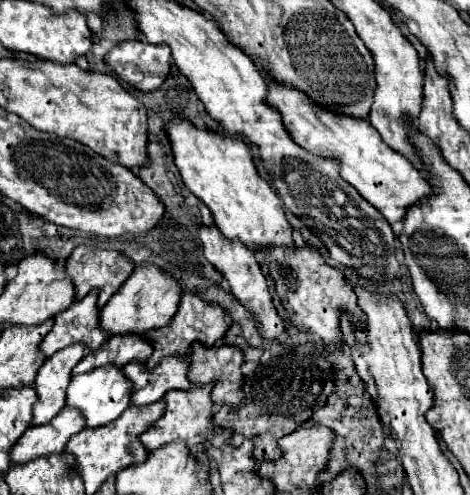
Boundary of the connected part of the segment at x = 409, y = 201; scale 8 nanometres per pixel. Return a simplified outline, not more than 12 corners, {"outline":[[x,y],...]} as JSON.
{"outline":[[269,76],[267,104],[307,152],[401,222],[433,194],[367,120],[325,112]]}

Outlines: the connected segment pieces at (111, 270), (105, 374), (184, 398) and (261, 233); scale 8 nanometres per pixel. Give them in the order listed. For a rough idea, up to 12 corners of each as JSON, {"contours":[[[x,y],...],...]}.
{"contours":[[[81,244],[67,258],[75,300],[99,290],[101,308],[133,264],[115,250]],[[119,368],[73,376],[67,406],[87,428],[109,424],[129,404]],[[209,386],[169,392],[165,414],[139,436],[151,452],[183,440],[219,448]],[[167,128],[183,184],[227,240],[295,248],[243,138]]]}

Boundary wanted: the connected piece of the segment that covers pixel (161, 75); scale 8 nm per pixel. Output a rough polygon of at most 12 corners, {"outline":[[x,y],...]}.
{"outline":[[129,40],[105,62],[119,80],[143,92],[169,76],[167,46]]}

